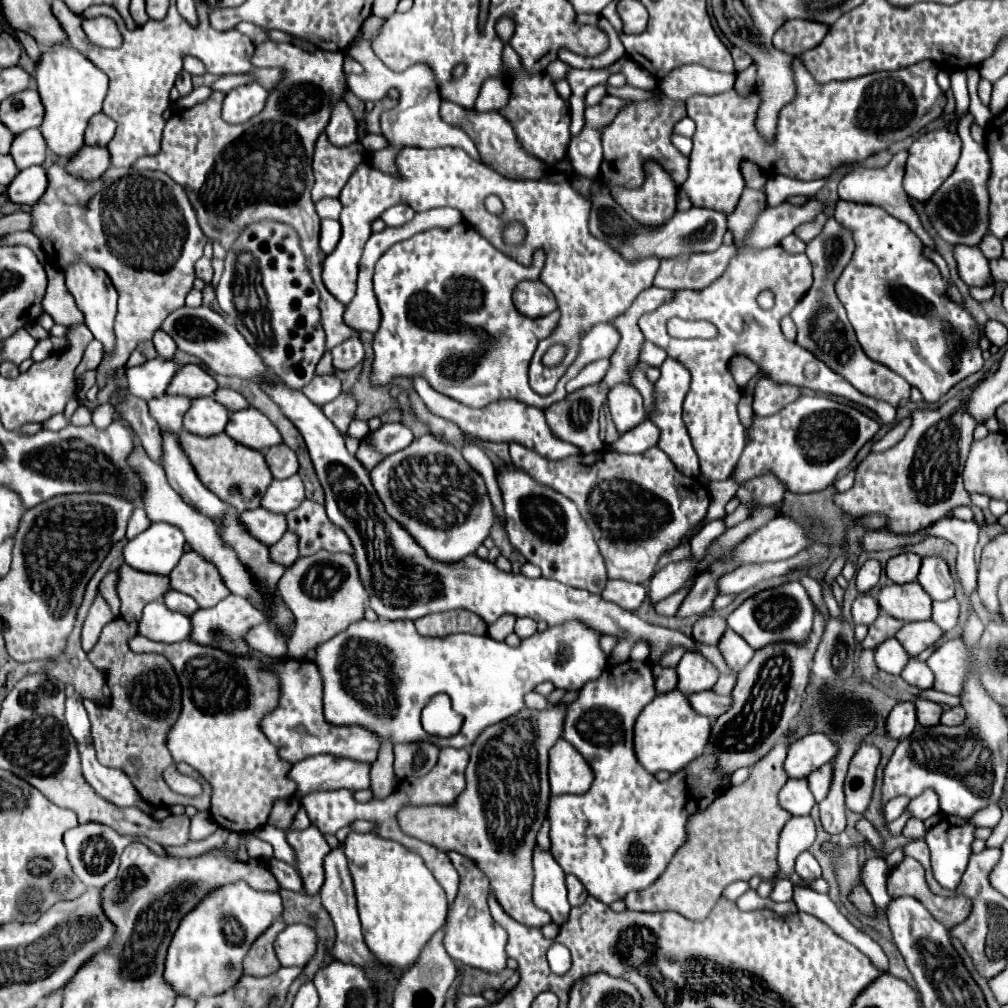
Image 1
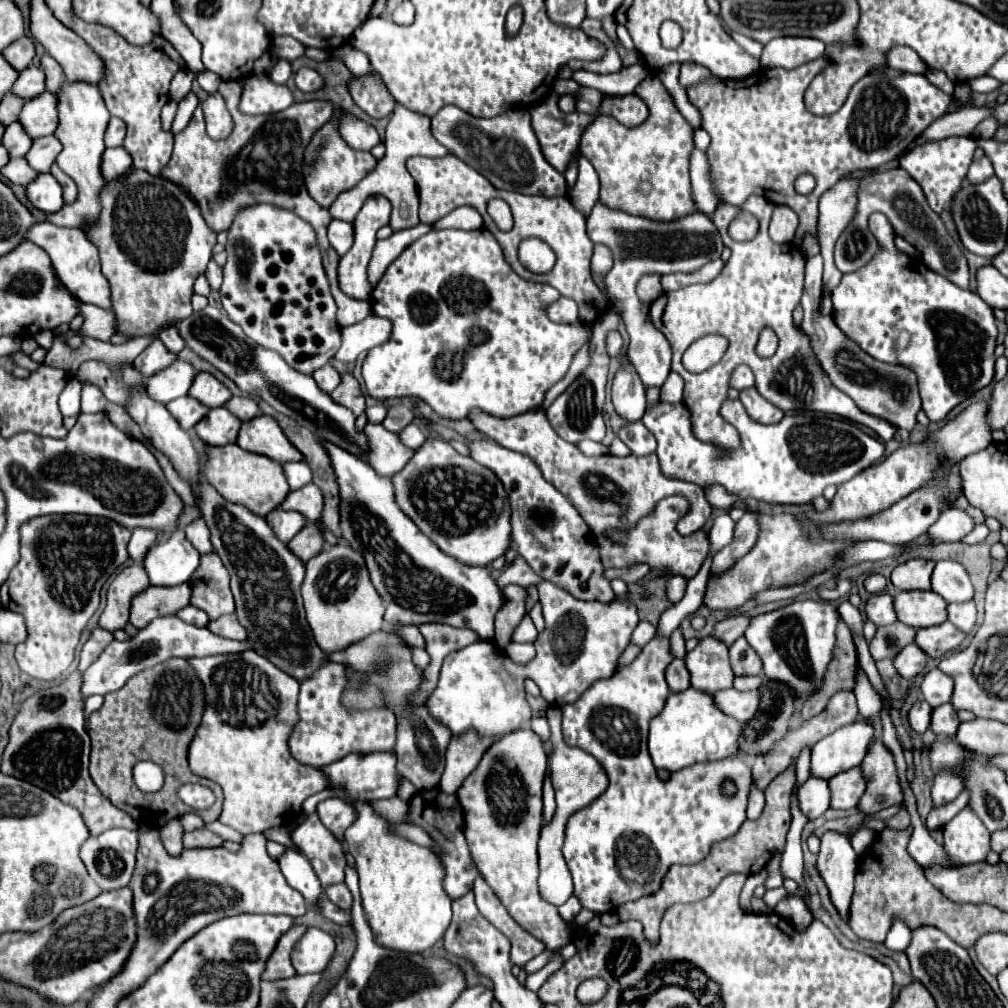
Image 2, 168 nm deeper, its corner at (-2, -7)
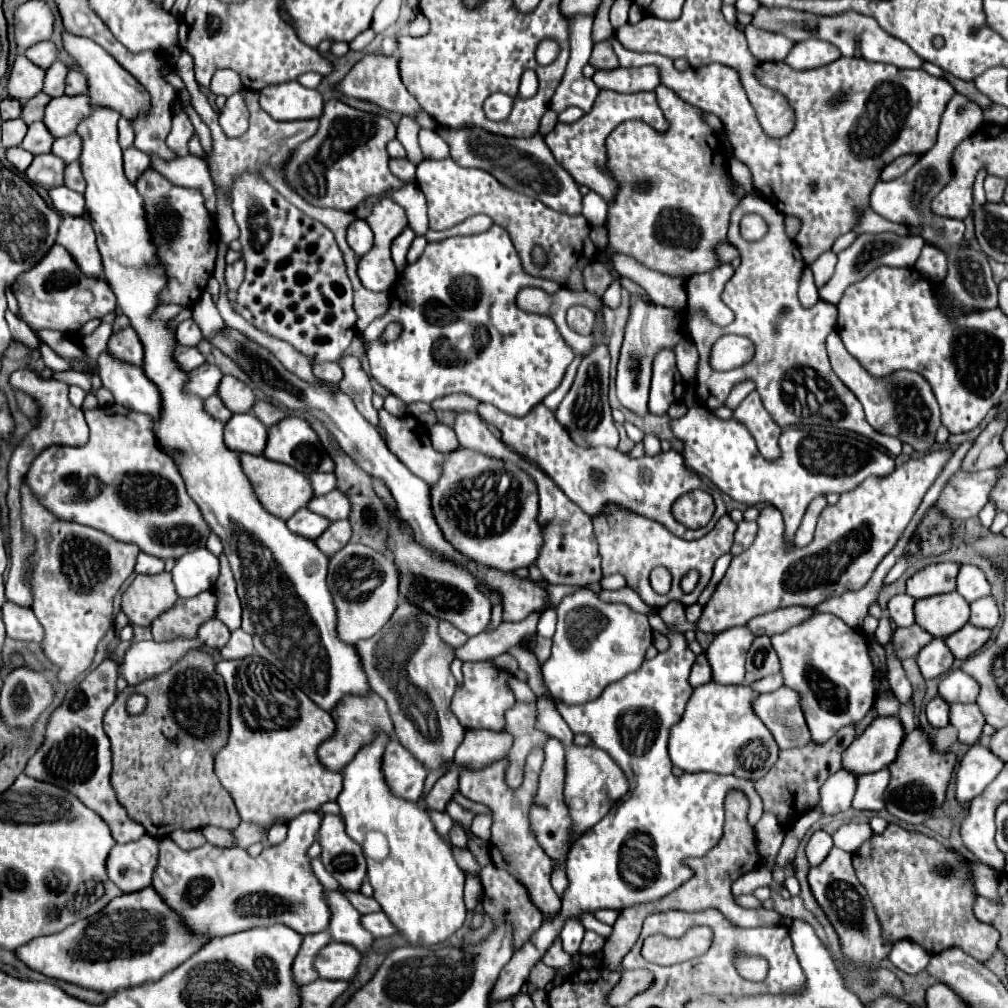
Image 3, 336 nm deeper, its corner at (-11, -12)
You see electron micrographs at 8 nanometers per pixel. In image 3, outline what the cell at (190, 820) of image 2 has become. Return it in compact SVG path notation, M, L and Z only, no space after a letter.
M207 826L201 830L203 836L207 838L207 842L215 844L215 846L223 846L223 848L233 848L235 846L235 838L233 838L233 832L229 830L223 830L223 828L215 828L215 826Z

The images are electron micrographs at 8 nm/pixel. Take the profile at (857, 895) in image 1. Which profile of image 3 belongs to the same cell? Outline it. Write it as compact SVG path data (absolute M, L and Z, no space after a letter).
M889 824L885 832L871 834L867 842L863 842L861 848L853 852L853 868L857 872L859 882L867 888L877 916L883 924L883 934L887 940L911 940L919 944L929 954L939 954L945 948L961 948L969 956L973 956L979 962L985 962L993 956L999 942L999 932L991 924L983 924L973 914L973 904L977 898L973 880L971 880L971 864L967 858L963 858L959 852L945 848L937 840L921 834L921 832L909 832L903 830L897 824Z

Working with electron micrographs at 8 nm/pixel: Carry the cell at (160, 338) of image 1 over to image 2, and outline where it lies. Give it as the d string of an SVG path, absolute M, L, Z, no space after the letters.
M168 327L168 329L164 329L160 335L158 335L158 339L166 345L166 349L170 351L170 353L174 353L174 355L178 355L182 349L184 349L184 341L182 341L182 337L178 335L178 329L176 327Z

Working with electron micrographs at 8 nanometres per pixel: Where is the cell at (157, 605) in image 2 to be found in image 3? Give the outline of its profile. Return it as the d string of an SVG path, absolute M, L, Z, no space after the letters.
M203 592L187 600L181 598L171 612L165 612L151 624L153 640L169 642L175 638L197 638L199 626L215 616L215 604L217 598L213 592Z

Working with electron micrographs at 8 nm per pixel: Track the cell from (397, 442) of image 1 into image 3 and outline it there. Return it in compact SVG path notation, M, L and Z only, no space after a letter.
M435 424L433 428L429 428L429 432L431 432L431 440L435 444L435 450L449 454L449 452L455 452L459 448L459 440L457 440L455 430L451 426Z

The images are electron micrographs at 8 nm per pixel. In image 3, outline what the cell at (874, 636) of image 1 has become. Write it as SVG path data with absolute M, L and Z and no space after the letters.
M913 624L909 628L899 628L893 636L893 646L895 646L895 654L897 658L905 660L911 656L917 656L919 650L923 646L927 646L933 640L933 636L929 632L925 632L921 626Z

